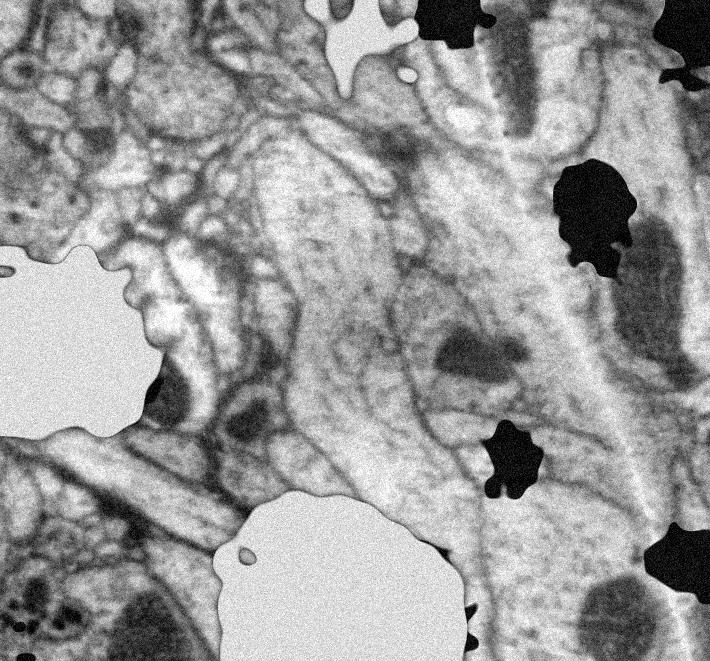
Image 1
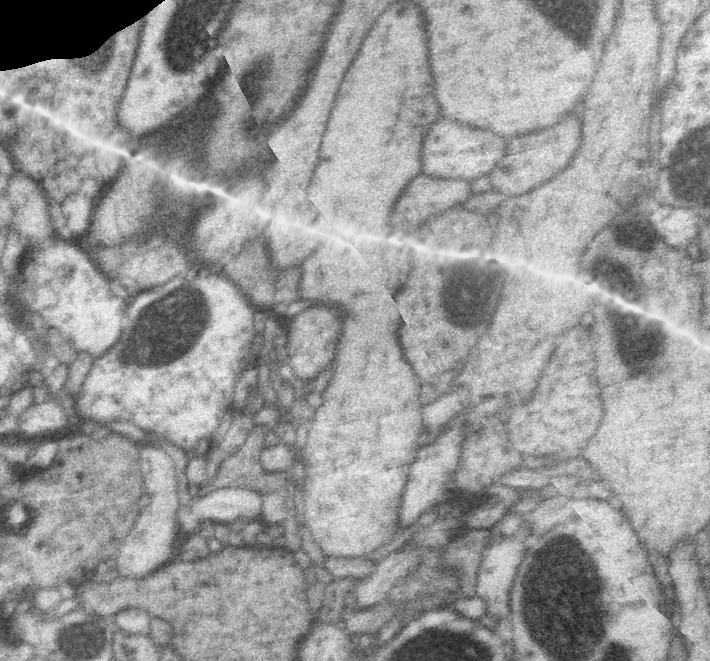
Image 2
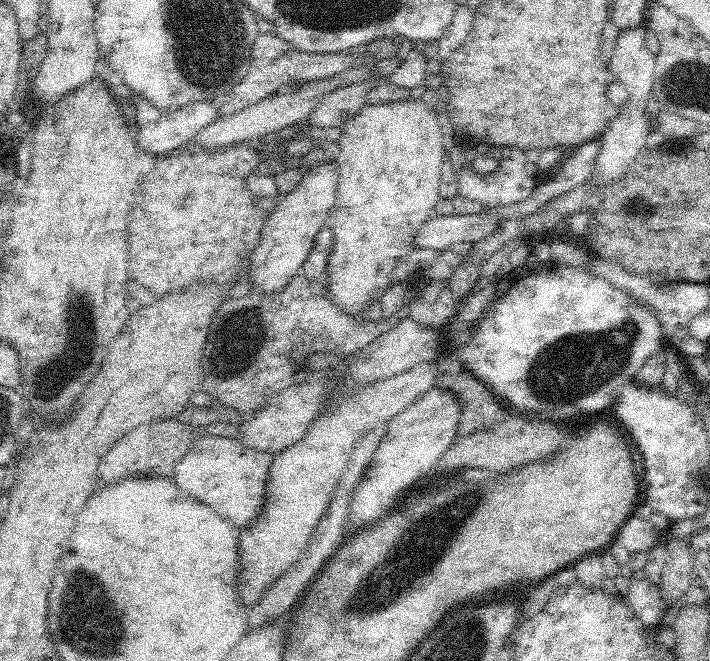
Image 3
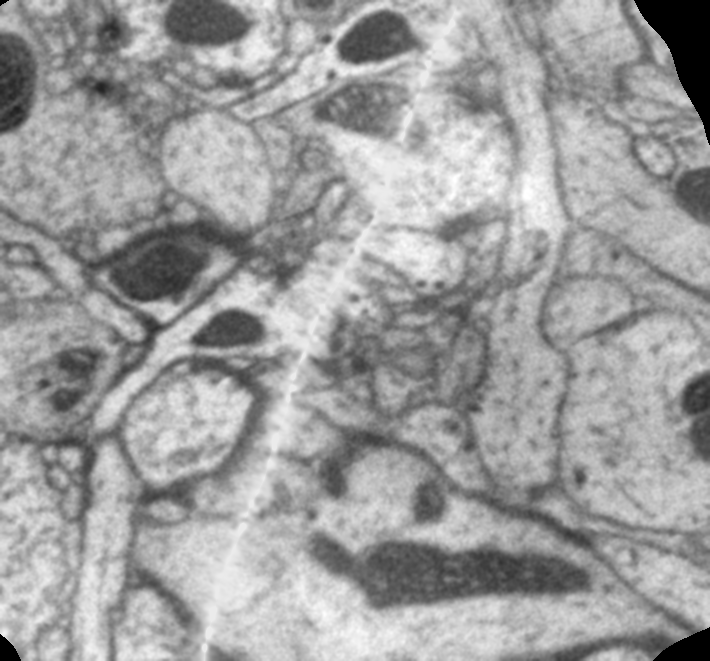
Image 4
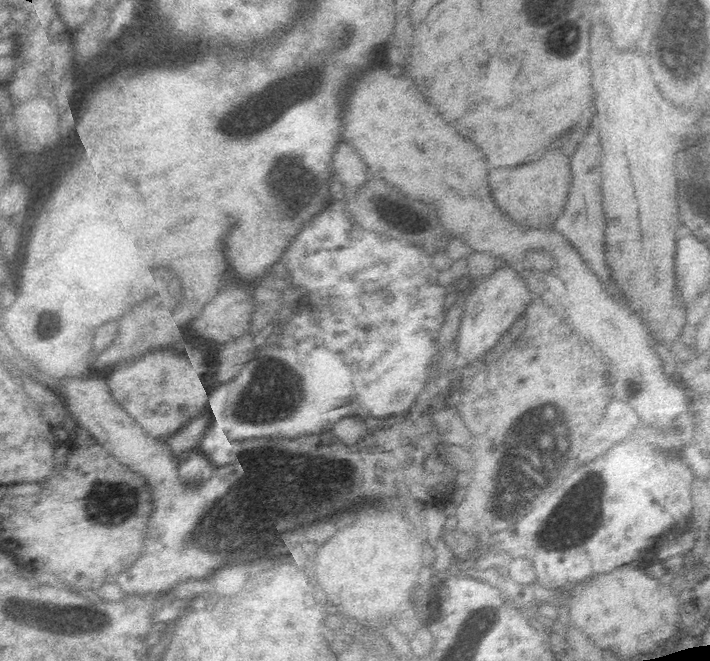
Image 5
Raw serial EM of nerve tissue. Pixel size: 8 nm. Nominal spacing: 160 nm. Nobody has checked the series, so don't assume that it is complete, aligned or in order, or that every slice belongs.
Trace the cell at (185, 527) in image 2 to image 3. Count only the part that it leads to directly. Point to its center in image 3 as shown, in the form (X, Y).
(510, 184)

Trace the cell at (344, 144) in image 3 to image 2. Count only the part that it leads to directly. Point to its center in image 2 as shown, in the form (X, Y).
(362, 443)

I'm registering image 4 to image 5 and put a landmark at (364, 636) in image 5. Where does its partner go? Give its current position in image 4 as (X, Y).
(153, 80)

